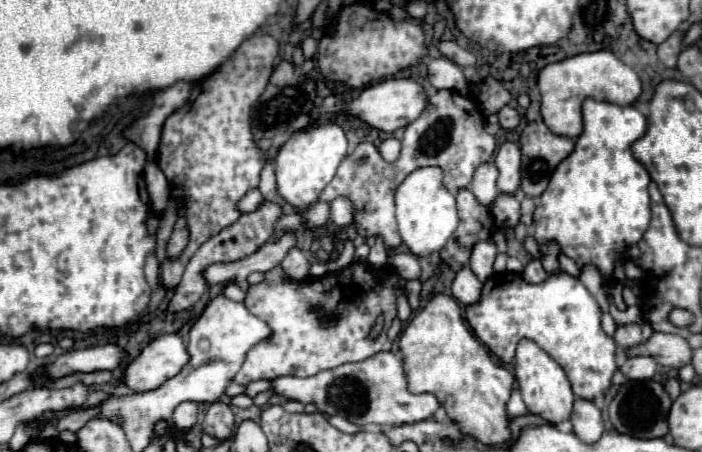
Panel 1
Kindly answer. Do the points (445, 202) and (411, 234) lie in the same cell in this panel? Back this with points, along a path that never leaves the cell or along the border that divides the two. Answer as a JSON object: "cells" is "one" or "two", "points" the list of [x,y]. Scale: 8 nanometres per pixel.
{"cells":"one","points":[[429,206],[414,235]]}

